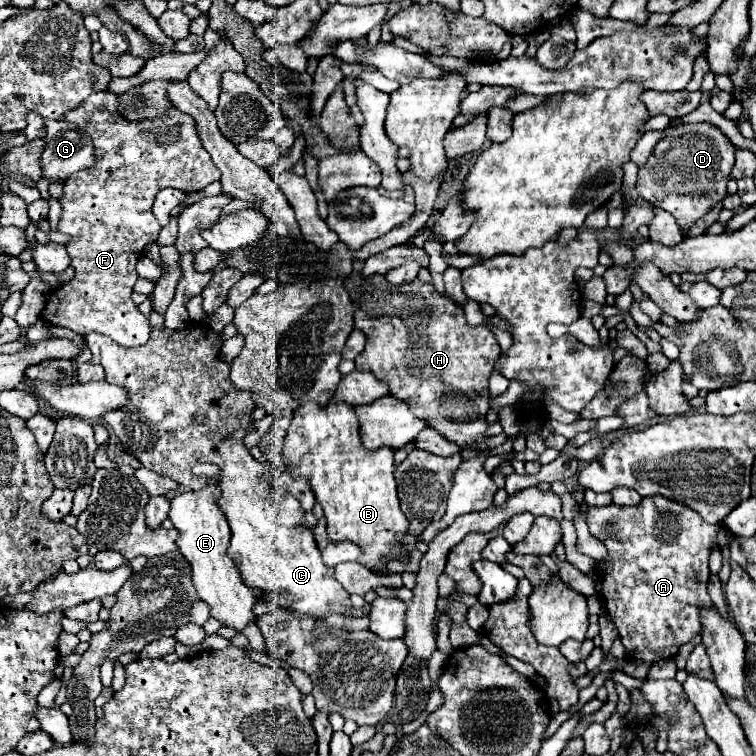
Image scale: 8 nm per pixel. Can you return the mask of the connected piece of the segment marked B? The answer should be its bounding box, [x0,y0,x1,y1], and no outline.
[283,402,409,574]

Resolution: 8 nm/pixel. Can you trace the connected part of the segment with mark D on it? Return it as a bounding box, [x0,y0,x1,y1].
[637,122,737,232]

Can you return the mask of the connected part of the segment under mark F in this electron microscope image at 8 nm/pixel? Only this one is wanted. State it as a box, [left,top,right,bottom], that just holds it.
[41,90,221,346]

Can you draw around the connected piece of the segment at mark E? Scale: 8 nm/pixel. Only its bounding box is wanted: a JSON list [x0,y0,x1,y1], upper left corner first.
[169,464,259,632]

